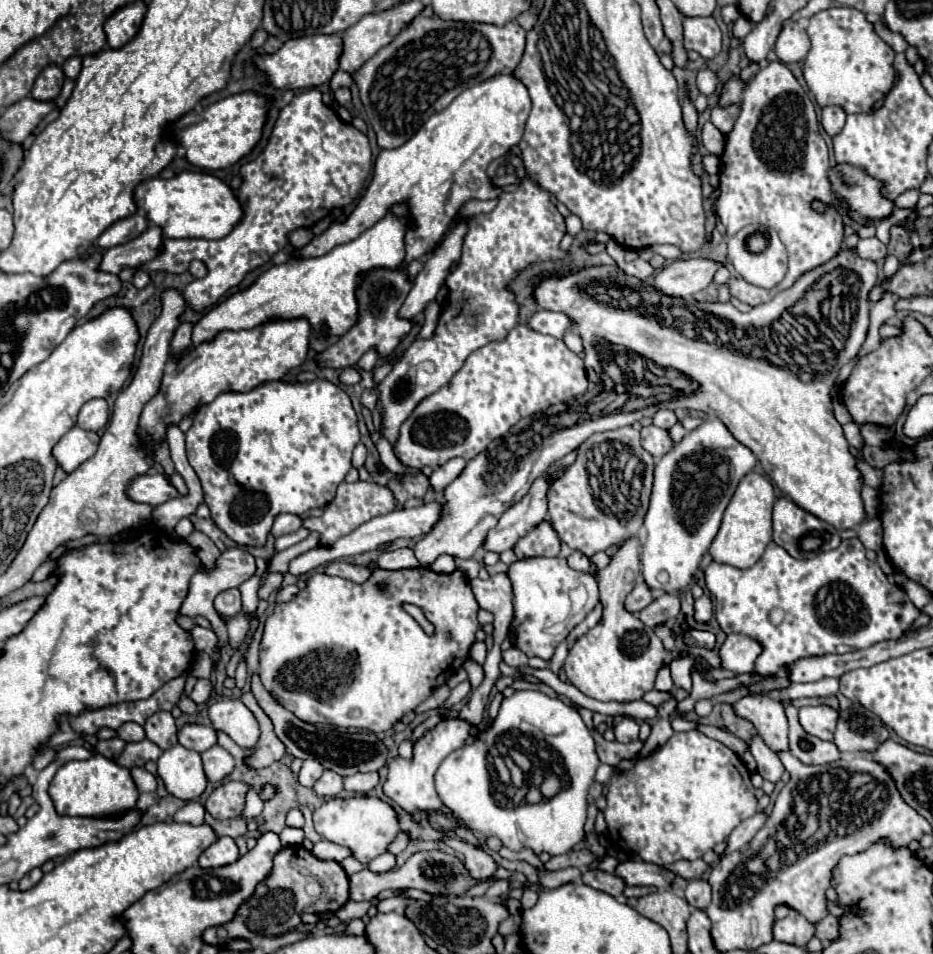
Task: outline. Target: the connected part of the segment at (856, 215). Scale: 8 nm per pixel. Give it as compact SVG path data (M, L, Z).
M838 164L828 172L828 178L832 182L832 190L848 202L850 216L858 222L868 218L886 218L894 210L894 204L880 194L882 184L860 168Z

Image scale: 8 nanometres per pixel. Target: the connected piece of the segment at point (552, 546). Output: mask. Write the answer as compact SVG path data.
M544 520L538 526L534 526L520 542L514 546L514 554L524 560L524 558L534 558L534 556L558 556L560 552L560 538L556 530L552 528L552 522Z

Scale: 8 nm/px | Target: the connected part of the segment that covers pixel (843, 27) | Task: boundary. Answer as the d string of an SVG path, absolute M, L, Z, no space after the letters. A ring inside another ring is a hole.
M840 6L828 8L810 18L806 28L812 48L804 60L802 76L818 104L840 104L846 114L868 112L894 84L894 50L874 32L866 14Z

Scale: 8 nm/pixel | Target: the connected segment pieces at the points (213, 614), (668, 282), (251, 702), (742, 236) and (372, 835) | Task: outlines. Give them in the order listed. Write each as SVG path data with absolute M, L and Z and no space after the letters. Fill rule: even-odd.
M228 548L228 550L224 550L224 552L218 556L218 560L216 560L216 564L214 564L214 568L212 568L210 572L208 572L208 568L202 564L200 570L196 570L196 574L192 574L192 578L190 578L188 596L186 596L186 600L182 602L182 606L180 606L180 614L184 614L184 616L204 616L204 618L212 624L212 630L214 630L214 634L216 634L216 638L218 638L216 650L220 650L220 648L228 642L228 630L226 630L224 622L220 620L218 612L214 610L214 604L212 604L212 602L214 602L216 594L220 594L222 590L236 588L236 586L240 586L244 580L248 580L248 578L254 574L254 570L256 570L256 566L254 566L254 556L252 556L248 550Z
M706 258L674 260L654 276L652 286L660 294L672 298L690 298L712 282L712 276L718 266L720 264Z
M246 692L242 696L242 702L252 710L252 714L256 716L258 724L260 724L260 740L258 740L258 746L256 750L252 752L252 756L246 758L246 764L250 764L252 768L266 768L270 766L272 762L280 760L282 756L286 756L286 750L284 750L284 744L280 742L280 738L276 738L274 730L272 730L272 720L264 714L264 710L260 710L256 698L252 692Z
M752 224L742 228L738 234L728 238L728 258L734 266L734 270L748 282L760 288L774 288L778 282L782 282L786 270L788 270L788 258L786 258L786 246L780 242L776 230ZM752 234L764 234L768 246L764 252L750 252L746 242Z
M352 796L352 798L330 798L314 812L314 828L320 836L340 846L352 850L354 858L360 862L370 862L378 854L386 852L386 846L398 836L400 826L396 812L390 804L370 798L370 796Z

